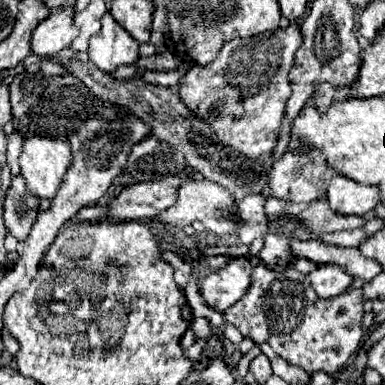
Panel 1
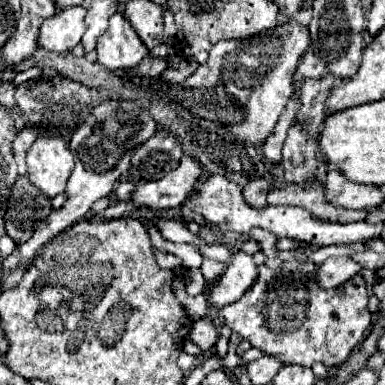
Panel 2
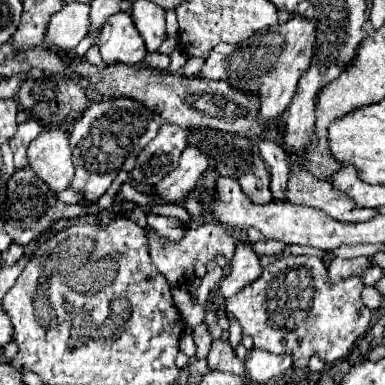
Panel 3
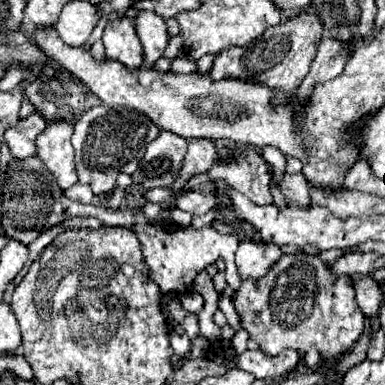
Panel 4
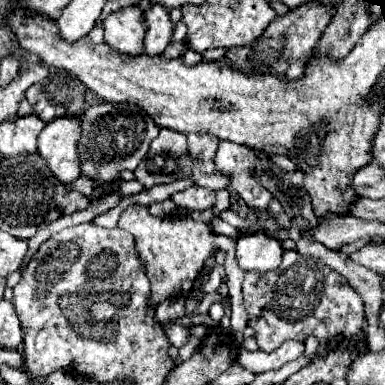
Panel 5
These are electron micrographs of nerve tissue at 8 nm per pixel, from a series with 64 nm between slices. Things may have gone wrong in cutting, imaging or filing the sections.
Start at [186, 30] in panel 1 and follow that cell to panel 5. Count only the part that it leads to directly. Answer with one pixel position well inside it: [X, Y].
[224, 21]

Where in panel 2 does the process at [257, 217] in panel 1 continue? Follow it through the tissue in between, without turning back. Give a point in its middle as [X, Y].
[255, 194]

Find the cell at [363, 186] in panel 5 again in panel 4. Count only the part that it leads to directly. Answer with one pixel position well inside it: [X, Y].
[359, 178]

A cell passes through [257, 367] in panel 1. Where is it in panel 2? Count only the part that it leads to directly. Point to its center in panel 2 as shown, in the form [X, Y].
[262, 371]

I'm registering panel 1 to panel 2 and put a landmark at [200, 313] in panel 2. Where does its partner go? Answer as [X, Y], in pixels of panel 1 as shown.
[200, 307]

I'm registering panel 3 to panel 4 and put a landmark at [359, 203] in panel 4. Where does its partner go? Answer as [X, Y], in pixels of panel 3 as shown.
[359, 206]

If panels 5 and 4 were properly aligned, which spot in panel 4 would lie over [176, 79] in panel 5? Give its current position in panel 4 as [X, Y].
[176, 85]

